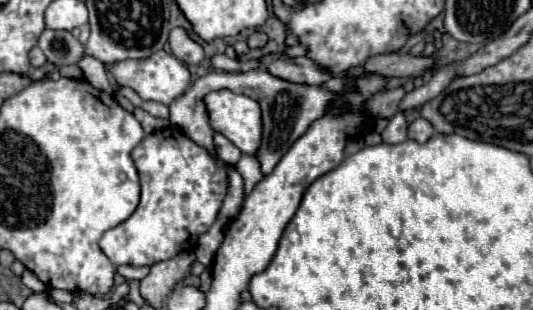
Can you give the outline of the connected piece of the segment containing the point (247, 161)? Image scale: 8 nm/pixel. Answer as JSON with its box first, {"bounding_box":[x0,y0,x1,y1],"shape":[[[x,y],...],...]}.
{"bounding_box":[236,155,264,197],"shape":[[[244,155],[244,157],[236,163],[236,169],[238,169],[238,173],[240,173],[242,179],[244,179],[244,197],[246,197],[246,195],[250,195],[250,191],[254,189],[254,185],[256,185],[264,175],[260,173],[260,165],[258,165],[256,157],[252,157],[252,155]]]}

